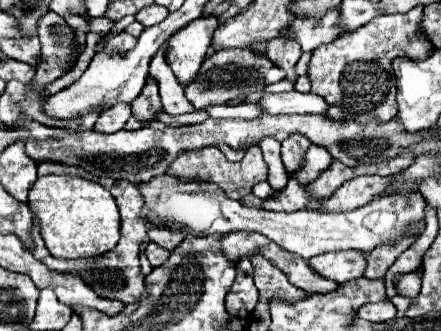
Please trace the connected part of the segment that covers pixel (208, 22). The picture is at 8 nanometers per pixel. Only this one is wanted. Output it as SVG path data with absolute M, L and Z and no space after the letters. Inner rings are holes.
M213 16L197 18L189 22L185 28L177 30L167 40L165 60L173 68L181 84L189 84L189 80L197 76L197 70L201 66L201 60L205 60L205 54L209 50L209 40L215 28L217 20L213 20Z

